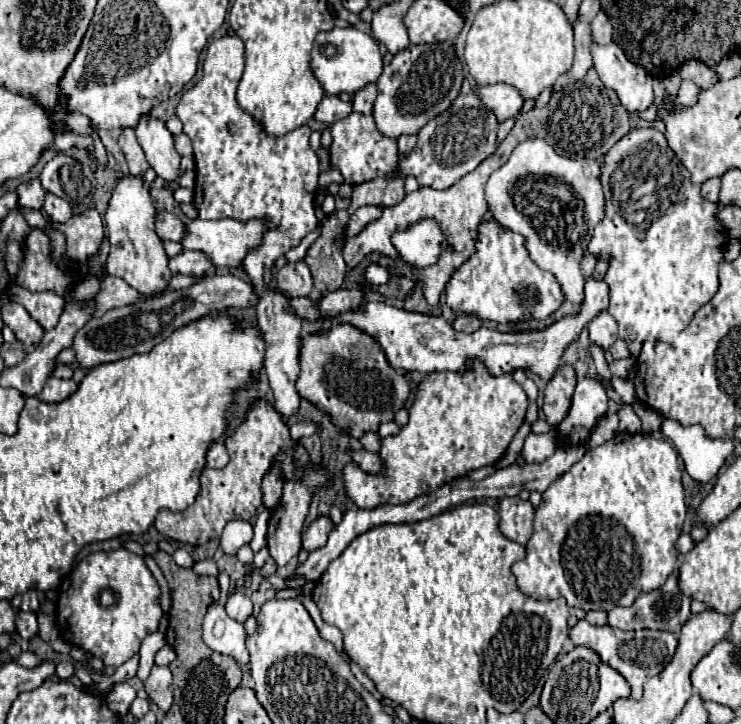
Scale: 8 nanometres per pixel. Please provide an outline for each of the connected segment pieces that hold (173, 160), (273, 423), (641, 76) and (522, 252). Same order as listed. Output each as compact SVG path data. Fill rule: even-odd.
M144 115L136 127L136 139L146 153L150 167L160 179L164 179L166 183L174 183L176 179L180 179L180 155L174 149L174 137L162 121Z
M258 401L252 411L248 413L246 421L236 429L236 433L226 439L226 449L230 453L230 463L224 469L204 469L200 483L202 489L196 497L196 501L178 513L172 513L168 509L162 509L154 521L154 527L158 533L162 533L168 539L188 543L188 545L204 545L212 537L220 537L224 525L230 519L250 519L256 509L262 505L262 493L260 483L264 473L270 469L272 457L280 455L282 461L282 473L286 473L286 479L292 477L292 441L288 437L288 427L282 423L276 409L264 401Z
M592 41L594 69L602 83L616 91L620 103L630 111L646 111L654 105L654 89L650 75L636 63L628 61L616 43L598 45Z
M496 221L480 225L476 253L450 277L446 285L446 303L452 311L478 315L486 321L506 323L522 321L526 315L542 319L554 313L564 293L550 271L542 271L528 255L524 237L520 233L504 231Z

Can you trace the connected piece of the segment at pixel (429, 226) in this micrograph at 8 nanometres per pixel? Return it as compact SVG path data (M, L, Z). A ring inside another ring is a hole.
M432 217L420 219L404 231L394 231L392 245L408 267L430 267L446 251L446 235Z

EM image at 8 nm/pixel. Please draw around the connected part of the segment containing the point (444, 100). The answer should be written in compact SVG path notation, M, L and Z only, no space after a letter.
M452 41L432 45L408 45L394 55L378 79L378 99L374 103L374 121L382 135L400 137L418 133L430 119L450 107L460 95L464 75Z

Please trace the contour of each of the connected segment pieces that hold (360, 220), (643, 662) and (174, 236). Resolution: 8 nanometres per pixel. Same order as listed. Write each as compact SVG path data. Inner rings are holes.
M374 205L360 207L360 209L352 215L352 219L350 219L350 223L348 223L348 227L346 227L346 235L348 235L348 237L358 235L370 221L378 219L380 215L382 215L382 209L380 209L380 207L374 207Z
M578 621L576 627L570 629L570 639L574 645L592 647L602 657L602 661L606 661L610 667L614 667L618 673L622 673L632 687L634 699L642 697L642 687L644 687L646 679L658 675L666 667L666 663L670 663L676 647L678 647L678 637L668 631L652 631L652 629L620 631L620 629L614 629L608 625L594 627L588 621Z
M156 211L156 215L154 215L154 231L158 231L158 237L162 241L164 239L180 241L182 233L184 233L184 223L178 217L174 217L172 213L168 213L168 211Z

